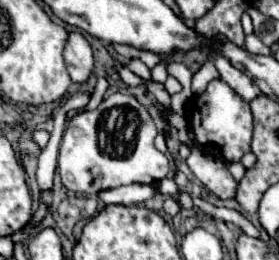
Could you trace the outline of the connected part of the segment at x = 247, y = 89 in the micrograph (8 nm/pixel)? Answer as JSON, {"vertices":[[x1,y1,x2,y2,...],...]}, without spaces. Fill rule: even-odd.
{"vertices":[[218,54,214,64,216,64,216,70,220,74,220,80,224,80,244,102,250,102,250,100,254,100,256,96,262,94,260,88,256,88,256,84,244,72,236,70,224,56]]}

